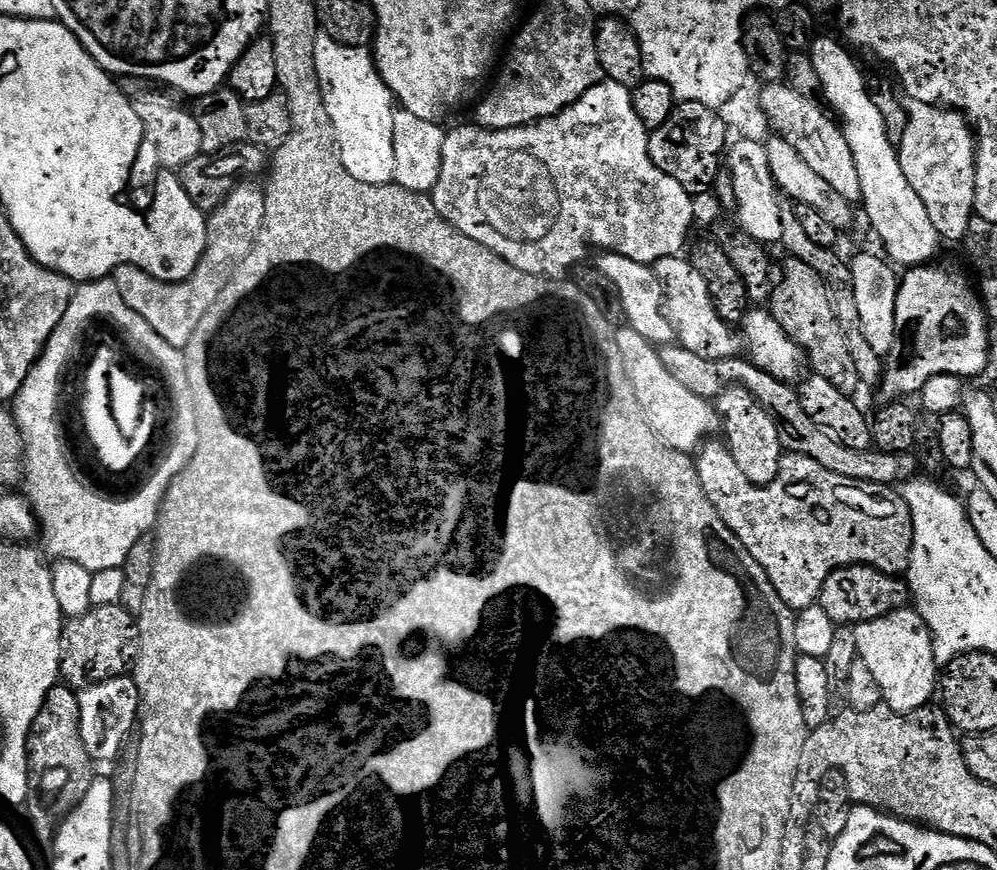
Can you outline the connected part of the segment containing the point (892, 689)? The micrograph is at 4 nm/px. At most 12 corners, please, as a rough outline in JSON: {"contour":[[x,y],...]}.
{"contour":[[915,607],[855,625],[858,658],[895,712],[938,692]]}

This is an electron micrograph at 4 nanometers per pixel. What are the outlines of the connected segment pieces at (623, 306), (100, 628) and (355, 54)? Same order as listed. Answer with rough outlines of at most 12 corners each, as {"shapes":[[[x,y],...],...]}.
{"shapes":[[[617,252],[595,271],[616,289],[627,327],[663,346],[677,339],[655,267]],[[121,603],[64,625],[60,675],[83,690],[125,675],[140,625]],[[327,31],[314,52],[340,157],[395,181],[394,97],[371,51]]]}

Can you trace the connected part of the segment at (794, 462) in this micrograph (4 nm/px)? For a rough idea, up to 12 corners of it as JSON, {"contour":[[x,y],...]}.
{"contour":[[723,443],[702,488],[782,602],[848,564],[907,573],[899,491],[797,452],[755,484]]}

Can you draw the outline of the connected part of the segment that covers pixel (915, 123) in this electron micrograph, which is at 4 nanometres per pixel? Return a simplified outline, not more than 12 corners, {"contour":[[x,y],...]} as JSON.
{"contour":[[908,100],[902,174],[941,241],[976,211],[963,112]]}

